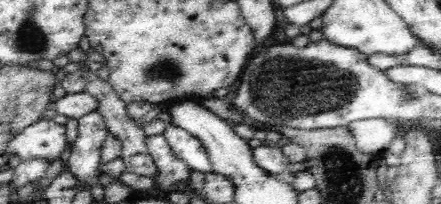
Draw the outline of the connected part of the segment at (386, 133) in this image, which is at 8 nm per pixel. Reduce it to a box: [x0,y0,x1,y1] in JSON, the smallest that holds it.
[347,118,397,155]

